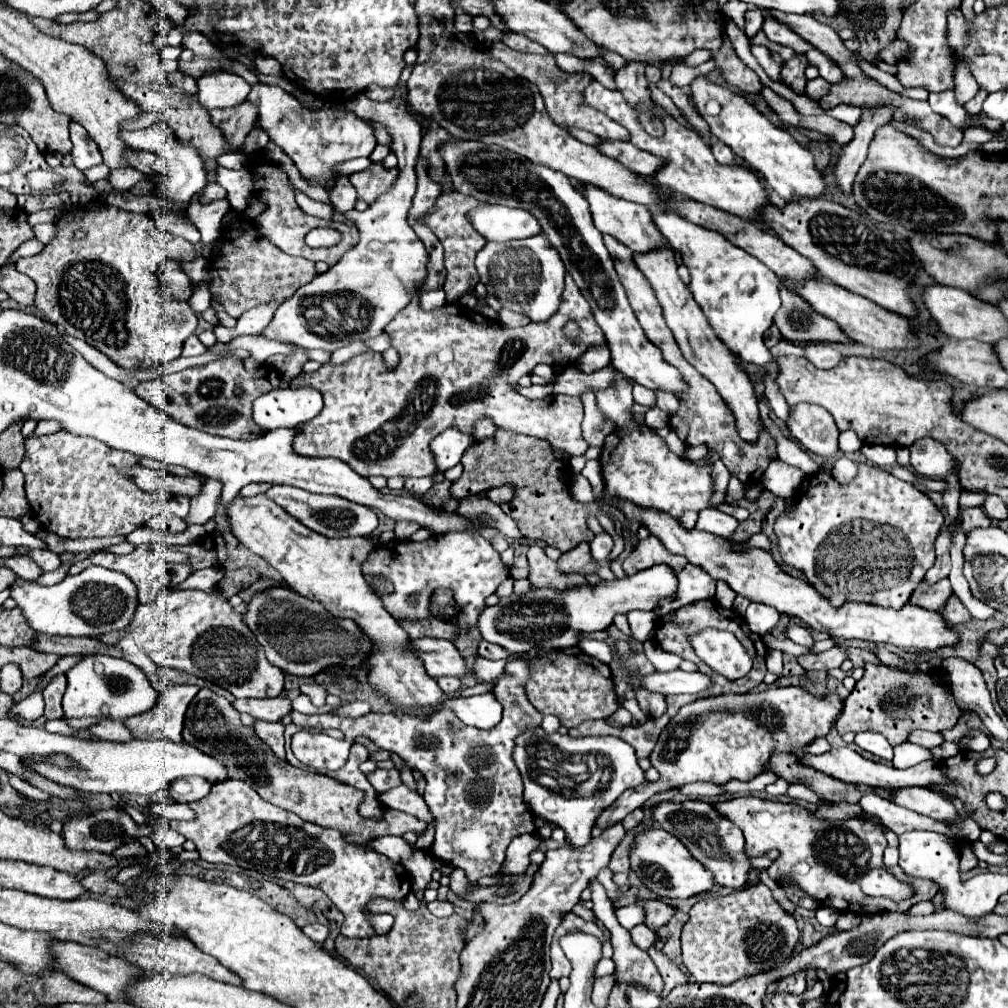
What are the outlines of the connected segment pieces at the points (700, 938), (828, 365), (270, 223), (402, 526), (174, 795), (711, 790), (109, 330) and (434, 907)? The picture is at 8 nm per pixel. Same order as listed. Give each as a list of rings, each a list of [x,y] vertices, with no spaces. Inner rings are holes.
[[[761,881],[745,891],[725,897],[703,897],[689,911],[689,921],[683,927],[681,949],[683,963],[697,983],[727,985],[751,973],[763,973],[775,963],[789,959],[801,931],[791,917],[771,895],[771,889]]]
[[[809,343],[805,347],[805,355],[807,361],[811,361],[817,369],[833,369],[843,357],[839,351],[835,351],[831,345],[827,343]]]
[[[253,153],[249,155],[249,161],[247,161],[247,167],[253,175],[253,185],[255,185],[255,195],[265,203],[265,211],[261,215],[257,215],[255,219],[255,225],[257,229],[261,231],[261,235],[265,235],[273,245],[277,245],[283,253],[287,255],[299,255],[299,257],[305,257],[309,261],[325,261],[329,267],[335,265],[341,255],[345,255],[345,251],[349,251],[351,247],[357,245],[357,239],[341,239],[339,245],[335,247],[309,247],[305,243],[305,235],[313,229],[313,227],[333,227],[333,221],[327,223],[323,219],[317,219],[317,217],[311,217],[307,213],[303,213],[295,201],[295,193],[293,193],[293,187],[289,185],[289,177],[287,173],[275,165],[273,161],[265,159],[263,153]]]
[[[395,523],[395,537],[397,539],[409,539],[417,529],[423,529],[423,527],[417,527],[417,523]]]
[[[181,777],[171,783],[171,799],[177,803],[191,803],[205,797],[211,789],[211,783],[201,777]]]
[[[695,781],[695,783],[687,783],[679,789],[685,795],[693,795],[693,797],[717,797],[723,795],[723,787],[715,785],[715,783],[703,783],[703,781]]]
[[[105,205],[105,211],[101,213],[83,211],[83,217],[73,223],[61,221],[53,243],[33,257],[19,259],[15,267],[37,283],[35,307],[43,311],[53,325],[99,349],[121,369],[135,371],[169,365],[181,355],[183,341],[191,333],[195,333],[197,315],[187,301],[171,301],[163,297],[155,273],[167,257],[179,259],[179,263],[183,265],[193,257],[201,255],[201,247],[167,231],[157,231],[157,227],[153,227],[153,219],[149,219],[149,215],[145,213],[131,213]],[[77,229],[85,229],[87,237],[81,241],[73,239],[73,233]]]
[[[433,901],[433,903],[429,903],[429,911],[433,913],[433,915],[437,915],[437,917],[449,917],[449,915],[453,915],[455,913],[455,907],[449,903],[449,901]]]

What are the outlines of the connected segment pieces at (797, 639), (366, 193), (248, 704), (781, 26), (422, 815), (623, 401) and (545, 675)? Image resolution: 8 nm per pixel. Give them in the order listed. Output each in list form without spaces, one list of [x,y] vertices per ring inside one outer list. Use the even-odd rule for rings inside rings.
[[[787,623],[785,625],[785,633],[787,637],[793,641],[793,643],[799,643],[799,645],[805,645],[805,647],[811,647],[813,645],[813,639],[809,635],[809,631],[797,623]]]
[[[371,163],[371,165],[365,169],[367,187],[361,187],[361,183],[365,183],[365,181],[363,181],[363,171],[353,173],[353,175],[351,175],[351,183],[353,183],[353,187],[357,189],[359,199],[363,199],[365,203],[373,203],[381,193],[385,193],[385,191],[393,185],[393,181],[397,179],[397,175],[399,175],[397,167],[385,169],[383,163]]]
[[[287,697],[275,699],[235,699],[235,709],[239,713],[247,713],[259,721],[279,721],[287,713],[291,713],[291,701]]]
[[[765,15],[763,31],[771,41],[781,43],[785,47],[791,47],[793,51],[809,51],[809,49],[813,49],[813,45],[809,45],[805,39],[801,39],[797,33],[793,33],[785,23],[779,23],[771,15]]]
[[[399,785],[399,787],[395,787],[393,791],[381,793],[381,795],[379,795],[379,801],[381,801],[385,807],[391,805],[391,807],[397,809],[397,811],[411,813],[411,815],[419,817],[421,821],[431,823],[431,813],[429,813],[423,797],[421,797],[417,791],[409,789],[407,785]]]
[[[617,373],[609,387],[597,391],[597,403],[601,411],[615,423],[615,431],[605,439],[599,459],[603,465],[605,495],[631,501],[641,509],[665,511],[671,517],[679,517],[685,511],[707,509],[713,489],[711,465],[693,465],[679,459],[669,451],[667,443],[659,435],[655,435],[653,429],[633,423],[633,415],[629,411],[633,405],[631,389],[633,381]]]
[[[569,647],[543,651],[539,653],[541,657],[527,657],[533,659],[533,671],[529,673],[529,679],[525,683],[525,695],[529,703],[541,715],[559,717],[561,725],[565,727],[577,727],[585,719],[605,719],[619,709],[611,669],[605,663],[579,651],[579,647]]]

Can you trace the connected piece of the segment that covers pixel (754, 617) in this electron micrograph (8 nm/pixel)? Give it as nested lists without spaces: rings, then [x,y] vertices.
[[[751,602],[743,618],[751,632],[757,635],[765,635],[779,621],[779,611],[773,609],[773,607],[769,607],[769,605]]]

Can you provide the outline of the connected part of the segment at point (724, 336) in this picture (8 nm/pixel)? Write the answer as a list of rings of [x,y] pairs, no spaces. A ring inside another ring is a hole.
[[[653,211],[653,223],[667,239],[667,243],[671,243],[671,247],[681,253],[683,265],[691,273],[689,291],[701,305],[717,337],[735,355],[745,359],[745,363],[769,367],[769,379],[765,379],[765,397],[775,415],[785,421],[789,417],[789,407],[781,391],[777,391],[777,383],[773,383],[773,375],[777,375],[777,363],[763,343],[763,333],[773,325],[773,315],[781,307],[777,291],[781,283],[779,277],[773,271],[769,271],[769,267],[765,267],[759,259],[729,243],[721,233],[689,223],[687,219],[681,219],[677,213]]]

